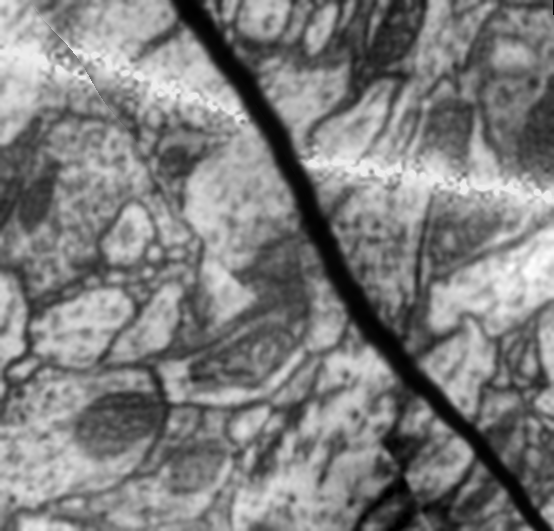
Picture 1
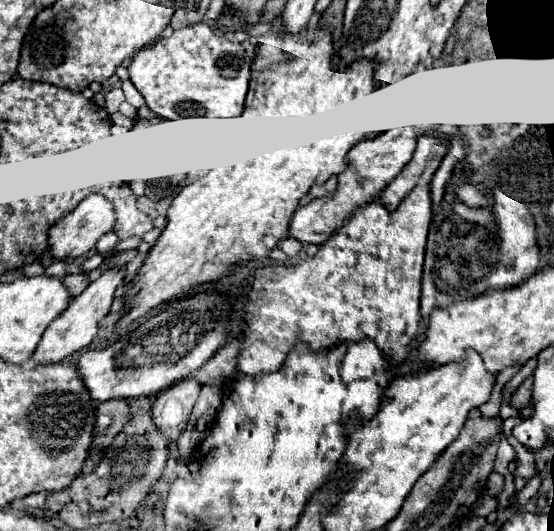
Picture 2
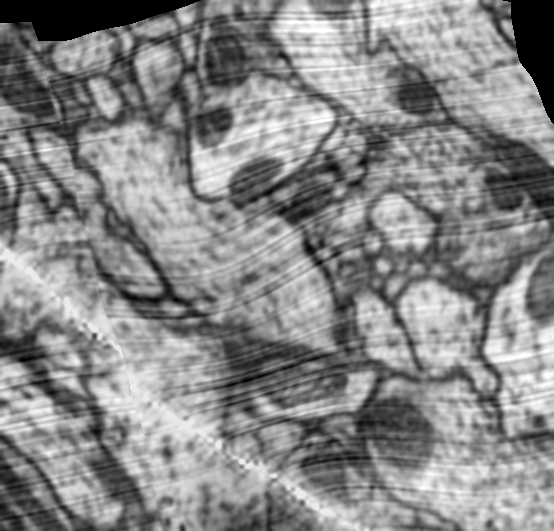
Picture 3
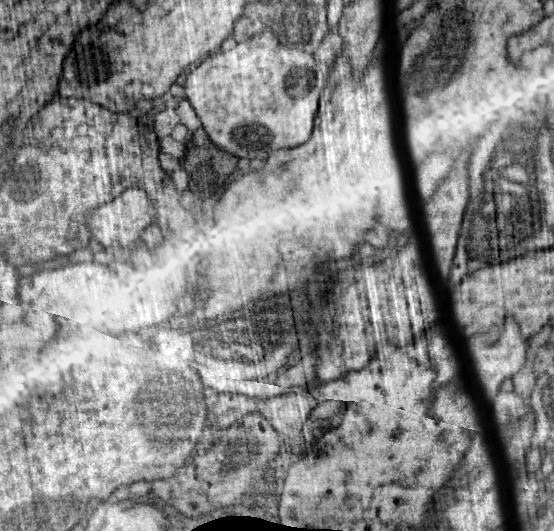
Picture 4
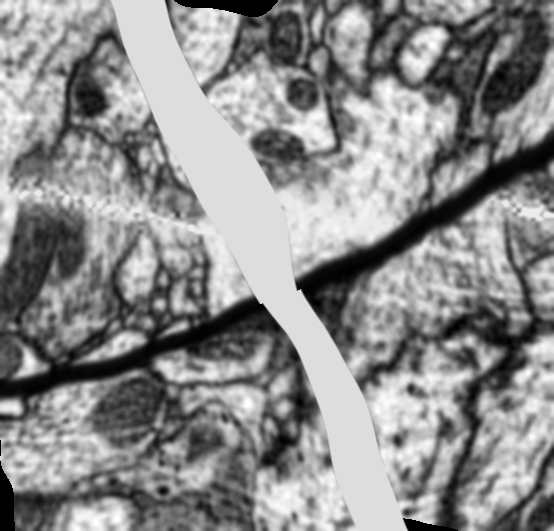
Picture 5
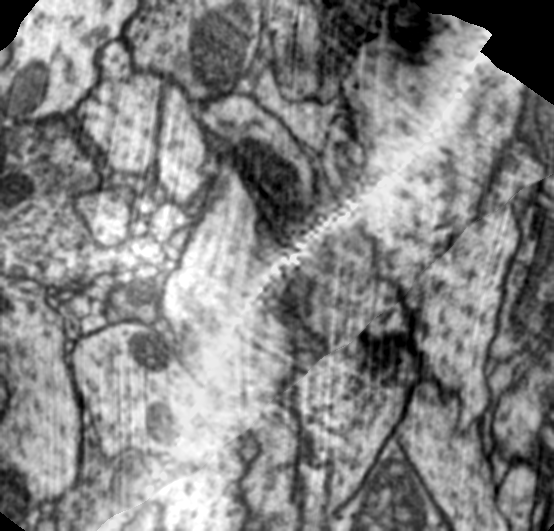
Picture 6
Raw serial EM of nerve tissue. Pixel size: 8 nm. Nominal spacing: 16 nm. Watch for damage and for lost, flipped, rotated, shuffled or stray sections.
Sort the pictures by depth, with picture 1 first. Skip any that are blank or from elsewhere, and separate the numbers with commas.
1, 2, 3, 4, 5, 6

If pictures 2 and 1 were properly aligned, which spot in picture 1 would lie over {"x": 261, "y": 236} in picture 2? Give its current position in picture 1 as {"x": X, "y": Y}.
{"x": 291, "y": 209}

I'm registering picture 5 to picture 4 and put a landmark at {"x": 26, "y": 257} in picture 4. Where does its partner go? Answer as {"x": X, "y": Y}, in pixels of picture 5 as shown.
{"x": 63, "y": 348}

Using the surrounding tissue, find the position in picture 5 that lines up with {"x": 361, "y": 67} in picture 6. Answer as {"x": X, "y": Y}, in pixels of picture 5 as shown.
{"x": 263, "y": 504}

